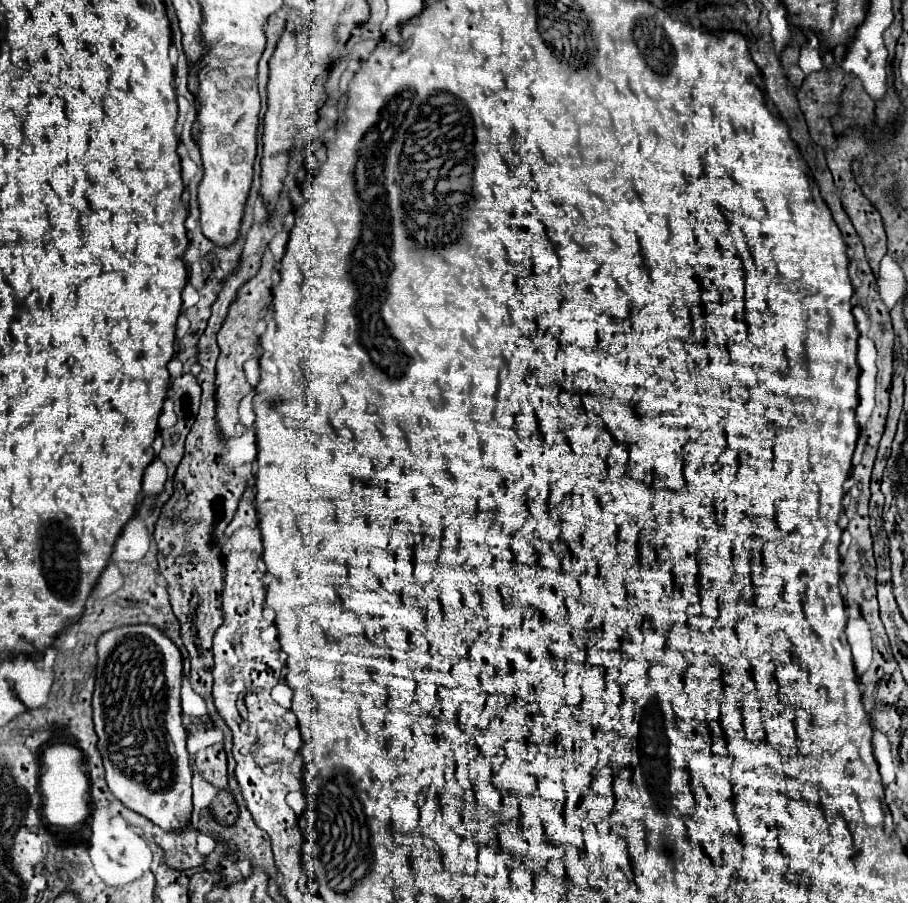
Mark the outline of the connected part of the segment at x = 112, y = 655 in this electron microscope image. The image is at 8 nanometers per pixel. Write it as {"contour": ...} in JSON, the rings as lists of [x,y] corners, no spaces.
{"contour":[[[149,624],[121,626],[105,632],[97,642],[97,684],[93,692],[93,720],[99,736],[107,784],[113,796],[129,810],[149,818],[167,832],[185,830],[191,822],[191,768],[185,748],[187,730],[181,722],[181,678],[183,656],[161,630]]]}

